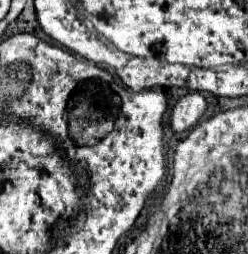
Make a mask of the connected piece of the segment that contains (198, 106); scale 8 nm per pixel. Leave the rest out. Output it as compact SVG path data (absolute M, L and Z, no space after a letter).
M197 92L185 94L183 98L177 100L177 104L171 110L171 116L169 116L171 130L173 132L189 130L191 126L195 126L201 120L205 108L207 108L207 102L201 94L197 94Z

